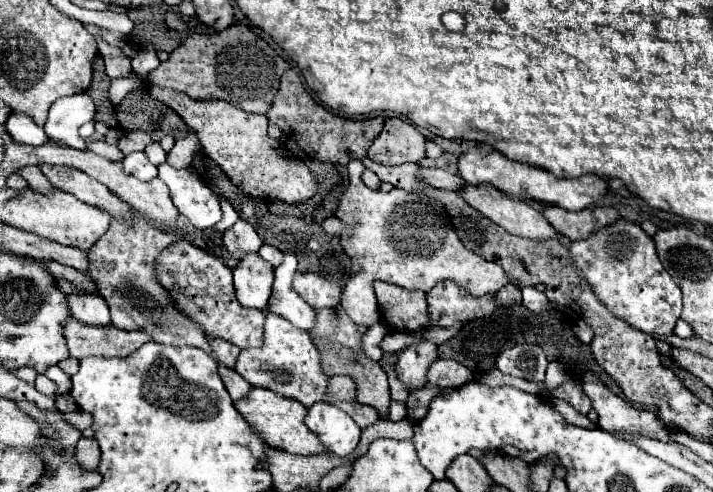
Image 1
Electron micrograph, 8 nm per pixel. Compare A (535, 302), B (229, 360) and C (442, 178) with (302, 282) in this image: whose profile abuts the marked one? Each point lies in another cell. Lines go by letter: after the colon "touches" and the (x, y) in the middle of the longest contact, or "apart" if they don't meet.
A: apart
B: apart
C: apart

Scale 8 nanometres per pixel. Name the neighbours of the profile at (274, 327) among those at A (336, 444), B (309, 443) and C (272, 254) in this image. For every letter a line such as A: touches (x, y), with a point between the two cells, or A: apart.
A: touches (315, 403)
B: touches (281, 395)
C: apart

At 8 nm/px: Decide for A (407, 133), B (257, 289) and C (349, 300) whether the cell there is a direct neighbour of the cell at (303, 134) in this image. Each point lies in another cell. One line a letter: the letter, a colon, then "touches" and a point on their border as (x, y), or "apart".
A: touches (376, 136)
B: apart
C: touches (353, 159)

